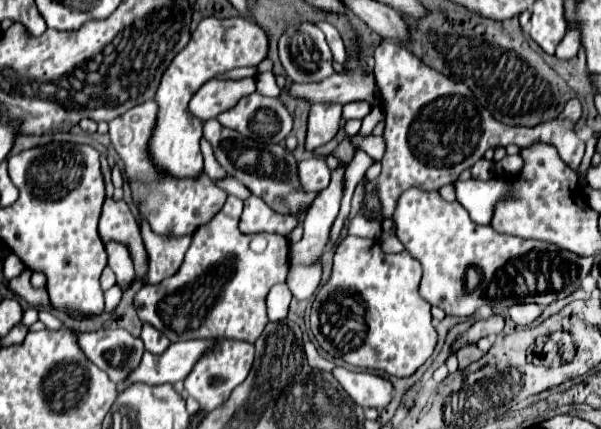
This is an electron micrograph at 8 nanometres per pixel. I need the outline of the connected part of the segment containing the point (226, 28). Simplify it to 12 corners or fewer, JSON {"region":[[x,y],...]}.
{"region":[[205,17],[157,87],[147,151],[159,173],[203,171],[203,121],[187,109],[217,73],[255,67],[267,35]]}

